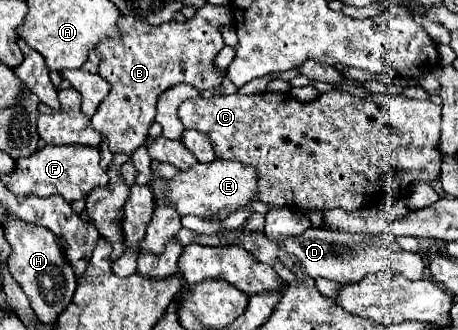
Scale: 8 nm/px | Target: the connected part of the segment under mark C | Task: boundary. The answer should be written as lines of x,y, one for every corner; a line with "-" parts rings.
263,92
263,94
251,94
251,96
241,96
241,94
231,94
231,96
213,96
213,98
189,98
179,106
179,118
185,128
193,128
205,136
209,136
215,156
219,160
237,160
241,164
253,166
259,178
257,186
257,200
267,204
269,208
295,208
301,212
309,210
331,210
331,208
343,208
347,212
359,210
359,208
369,208
369,206
383,206
383,204
393,204
411,192
413,184
417,182
435,182
441,176
441,156
435,152
435,140
439,138
439,124
441,124
441,106
431,102
431,100
417,100
417,98
407,98
401,94
367,94
367,98
351,96
349,92
325,92
317,96
311,102
299,102
293,98
289,92

